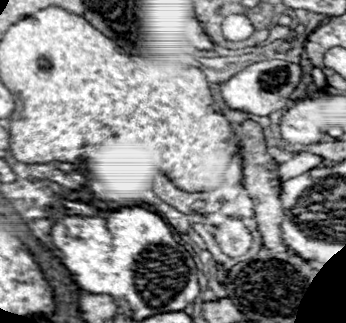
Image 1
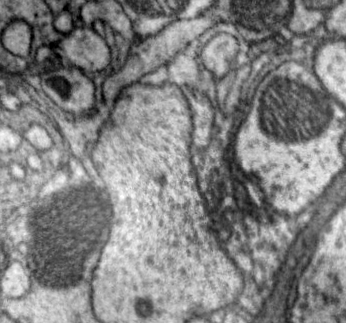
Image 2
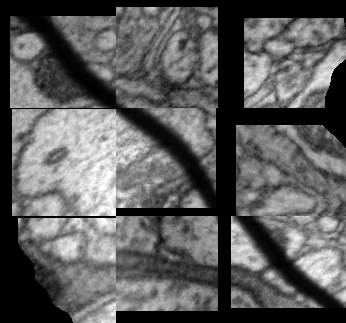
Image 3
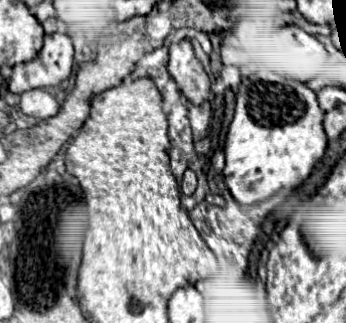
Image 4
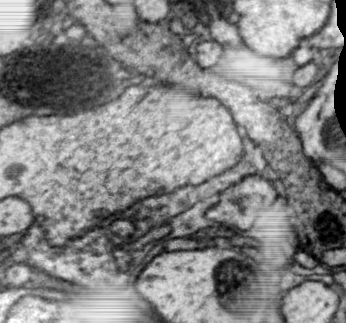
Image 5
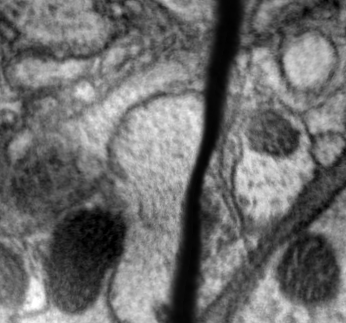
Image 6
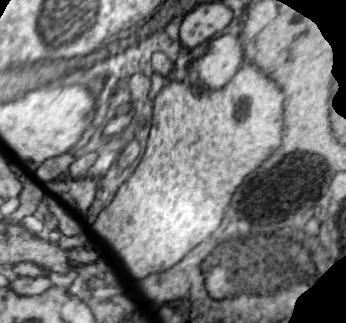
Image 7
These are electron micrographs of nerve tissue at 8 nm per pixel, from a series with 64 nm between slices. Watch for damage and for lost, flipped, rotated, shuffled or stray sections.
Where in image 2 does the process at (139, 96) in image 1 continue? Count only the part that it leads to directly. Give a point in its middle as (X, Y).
(161, 263)

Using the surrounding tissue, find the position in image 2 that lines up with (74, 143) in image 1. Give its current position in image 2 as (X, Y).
(205, 246)

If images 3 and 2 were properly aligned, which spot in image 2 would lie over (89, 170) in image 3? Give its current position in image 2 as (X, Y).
(176, 281)

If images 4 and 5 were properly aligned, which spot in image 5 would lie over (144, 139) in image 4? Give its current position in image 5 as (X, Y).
(173, 163)

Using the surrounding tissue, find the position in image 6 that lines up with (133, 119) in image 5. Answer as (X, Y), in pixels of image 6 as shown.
(146, 191)

